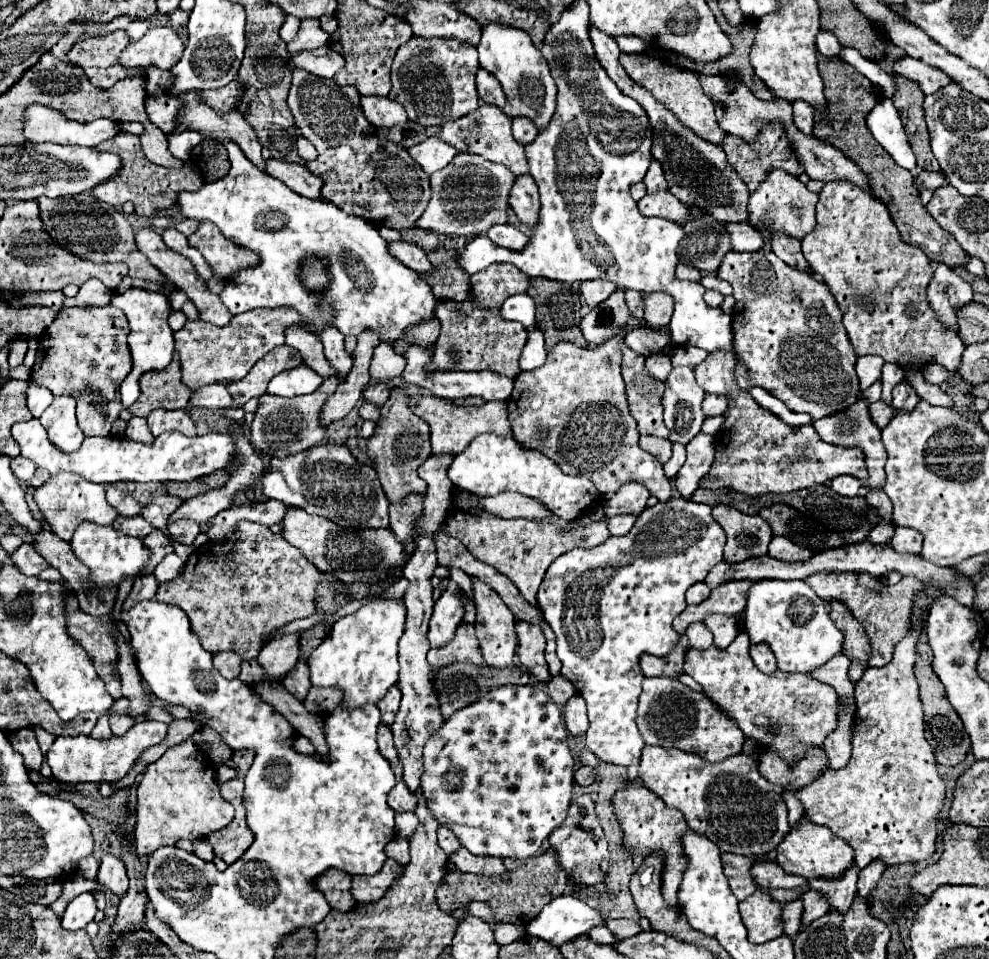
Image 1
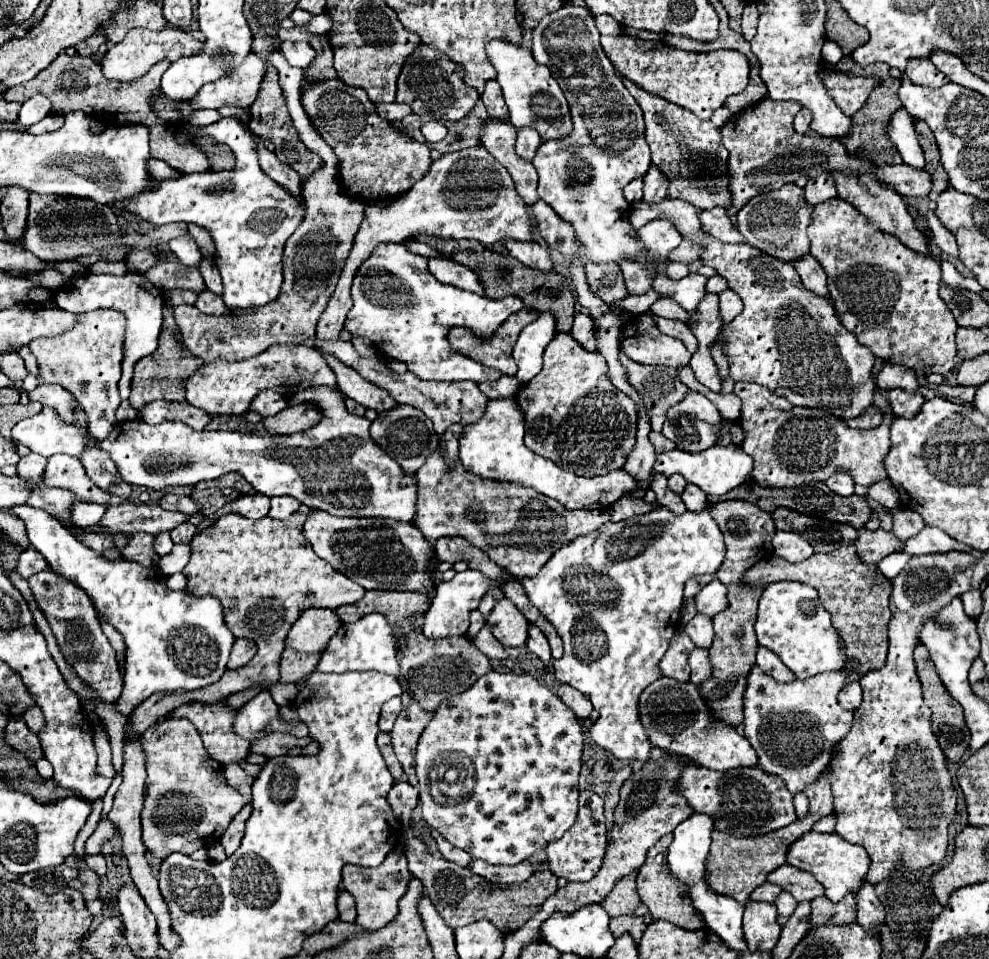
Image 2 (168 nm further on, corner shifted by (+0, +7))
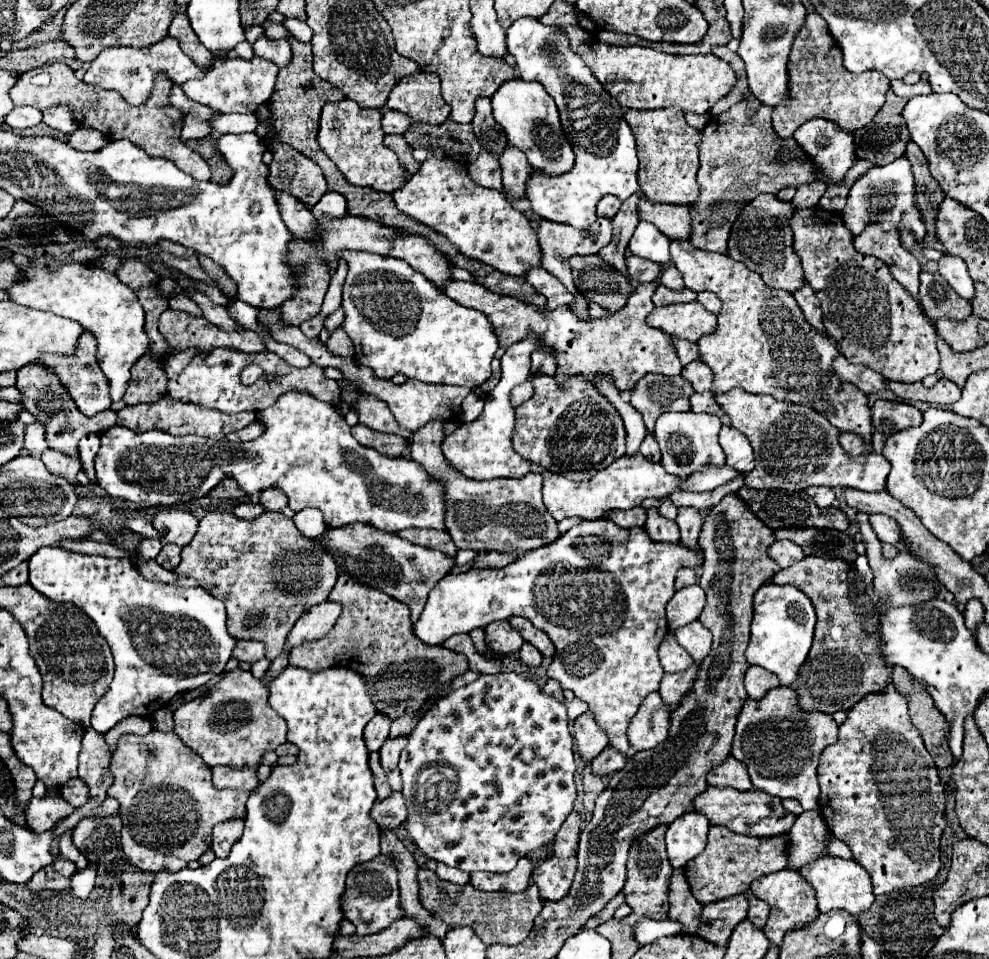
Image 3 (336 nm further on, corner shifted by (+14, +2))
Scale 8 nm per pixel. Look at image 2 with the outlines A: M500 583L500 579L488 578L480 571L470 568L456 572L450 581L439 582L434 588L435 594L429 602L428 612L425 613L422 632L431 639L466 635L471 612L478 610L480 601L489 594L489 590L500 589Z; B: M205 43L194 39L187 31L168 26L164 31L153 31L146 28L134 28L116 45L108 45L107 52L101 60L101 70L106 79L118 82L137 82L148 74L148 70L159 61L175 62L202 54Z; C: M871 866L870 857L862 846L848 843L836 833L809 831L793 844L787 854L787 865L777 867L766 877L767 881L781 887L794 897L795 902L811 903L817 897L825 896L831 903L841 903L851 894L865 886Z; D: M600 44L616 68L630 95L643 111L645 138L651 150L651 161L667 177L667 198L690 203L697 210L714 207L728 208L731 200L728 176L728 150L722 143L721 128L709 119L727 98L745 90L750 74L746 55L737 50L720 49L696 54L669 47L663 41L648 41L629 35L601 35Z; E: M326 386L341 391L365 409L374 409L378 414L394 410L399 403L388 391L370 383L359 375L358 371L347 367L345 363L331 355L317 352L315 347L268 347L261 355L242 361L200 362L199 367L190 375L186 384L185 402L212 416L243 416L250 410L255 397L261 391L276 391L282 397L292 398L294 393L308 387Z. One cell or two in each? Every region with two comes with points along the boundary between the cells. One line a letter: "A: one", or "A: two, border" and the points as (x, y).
A: one
B: one
C: two, border (787, 864), (789, 863), (807, 870), (824, 889), (825, 895)
D: two, border (622, 78), (625, 77), (645, 91), (670, 100), (683, 106), (700, 118), (708, 120)
E: two, border (324, 355), (329, 368), (335, 374), (336, 384), (339, 389)

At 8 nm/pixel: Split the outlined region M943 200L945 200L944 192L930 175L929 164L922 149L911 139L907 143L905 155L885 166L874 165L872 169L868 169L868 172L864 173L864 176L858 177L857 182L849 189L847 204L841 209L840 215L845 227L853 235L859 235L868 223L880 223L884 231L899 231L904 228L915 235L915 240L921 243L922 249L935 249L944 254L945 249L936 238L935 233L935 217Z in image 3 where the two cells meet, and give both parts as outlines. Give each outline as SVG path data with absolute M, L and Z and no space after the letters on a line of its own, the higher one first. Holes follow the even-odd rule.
M912 139L907 143L905 155L912 164L916 207L920 211L924 226L927 227L927 235L924 235L921 248L935 249L944 254L945 249L935 233L935 217L939 205L945 200L944 192L930 175L929 164L922 149Z
M902 155L885 166L874 165L864 176L858 177L857 182L849 189L847 204L840 213L845 227L853 235L859 235L868 223L880 223L884 231L907 229L915 235L918 243L923 243L927 227L924 226L920 211L916 207L915 181L911 168L910 160Z

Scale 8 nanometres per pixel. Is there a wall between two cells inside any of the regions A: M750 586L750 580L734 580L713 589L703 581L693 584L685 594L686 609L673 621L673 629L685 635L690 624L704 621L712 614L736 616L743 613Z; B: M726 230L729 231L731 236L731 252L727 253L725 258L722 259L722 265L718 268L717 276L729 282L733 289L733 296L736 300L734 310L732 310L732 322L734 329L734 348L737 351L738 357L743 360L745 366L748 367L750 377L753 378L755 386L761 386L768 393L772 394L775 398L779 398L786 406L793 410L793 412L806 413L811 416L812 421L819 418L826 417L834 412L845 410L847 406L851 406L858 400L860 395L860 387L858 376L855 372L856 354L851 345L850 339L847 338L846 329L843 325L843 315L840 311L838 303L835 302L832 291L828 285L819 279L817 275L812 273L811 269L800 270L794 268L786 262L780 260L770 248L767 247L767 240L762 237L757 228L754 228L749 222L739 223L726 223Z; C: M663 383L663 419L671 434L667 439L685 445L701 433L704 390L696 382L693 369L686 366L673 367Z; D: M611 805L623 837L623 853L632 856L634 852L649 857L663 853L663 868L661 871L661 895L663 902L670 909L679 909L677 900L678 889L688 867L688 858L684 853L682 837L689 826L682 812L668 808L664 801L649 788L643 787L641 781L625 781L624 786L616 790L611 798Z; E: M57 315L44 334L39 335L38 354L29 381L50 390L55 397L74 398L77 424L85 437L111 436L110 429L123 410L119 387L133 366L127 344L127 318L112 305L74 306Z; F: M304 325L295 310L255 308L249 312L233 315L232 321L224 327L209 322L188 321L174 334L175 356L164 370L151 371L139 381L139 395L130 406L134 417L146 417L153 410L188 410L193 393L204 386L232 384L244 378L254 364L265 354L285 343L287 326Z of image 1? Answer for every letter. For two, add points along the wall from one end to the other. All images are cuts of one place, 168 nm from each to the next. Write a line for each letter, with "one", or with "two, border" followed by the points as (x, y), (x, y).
A: two, border (711, 589), (709, 595), (703, 601), (687, 605)
B: two, border (766, 247), (750, 252), (732, 250)
C: one
D: one
E: one
F: two, border (176, 351), (180, 365), (180, 380), (192, 393)

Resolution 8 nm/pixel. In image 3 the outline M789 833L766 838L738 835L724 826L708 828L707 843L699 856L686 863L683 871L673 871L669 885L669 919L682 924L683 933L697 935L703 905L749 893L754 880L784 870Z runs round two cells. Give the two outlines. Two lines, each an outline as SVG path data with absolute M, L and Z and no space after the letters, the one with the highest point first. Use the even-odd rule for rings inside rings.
M724 826L708 828L707 843L699 856L692 858L683 869L688 885L700 905L712 904L736 894L749 893L754 880L784 870L789 833L766 838L738 835Z
M673 871L669 885L669 919L682 924L683 933L697 935L703 905L696 901L684 871Z

